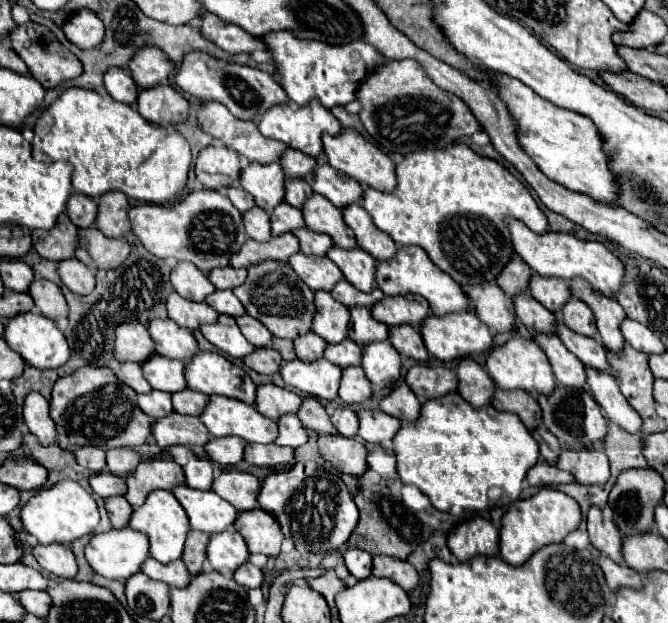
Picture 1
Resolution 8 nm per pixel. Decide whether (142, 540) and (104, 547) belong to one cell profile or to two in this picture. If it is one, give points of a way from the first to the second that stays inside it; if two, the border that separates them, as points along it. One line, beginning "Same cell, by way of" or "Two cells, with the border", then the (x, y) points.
Same cell, by way of (123, 551)

